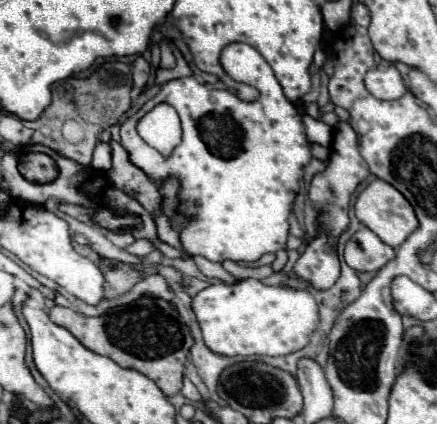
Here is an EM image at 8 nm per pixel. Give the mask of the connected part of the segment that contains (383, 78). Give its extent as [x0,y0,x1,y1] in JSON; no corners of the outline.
[366,66,406,100]

